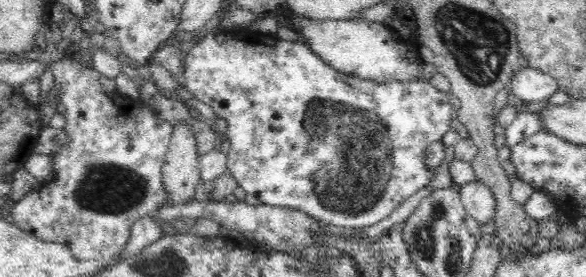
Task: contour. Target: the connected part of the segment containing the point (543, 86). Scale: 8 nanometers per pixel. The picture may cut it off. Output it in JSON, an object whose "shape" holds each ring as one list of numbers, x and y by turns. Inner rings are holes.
{"shape":[[530,67,521,68,521,70,511,78,509,89,510,93,518,99,522,99,527,106,541,105,542,102,547,102,553,94,559,91,555,78,549,77,549,74,544,74]]}

